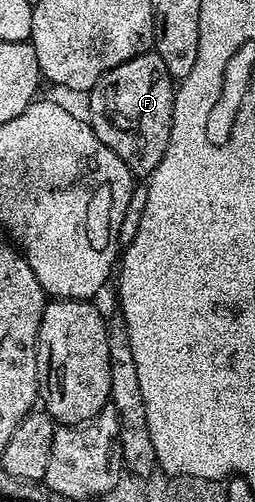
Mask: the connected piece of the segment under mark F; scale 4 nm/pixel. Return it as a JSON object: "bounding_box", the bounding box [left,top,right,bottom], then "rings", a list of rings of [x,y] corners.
{"bounding_box":[88,50,175,177],"rings":[[[151,50],[111,69],[88,92],[89,126],[135,177],[149,177],[165,155],[173,126],[175,87],[166,64]]]}

